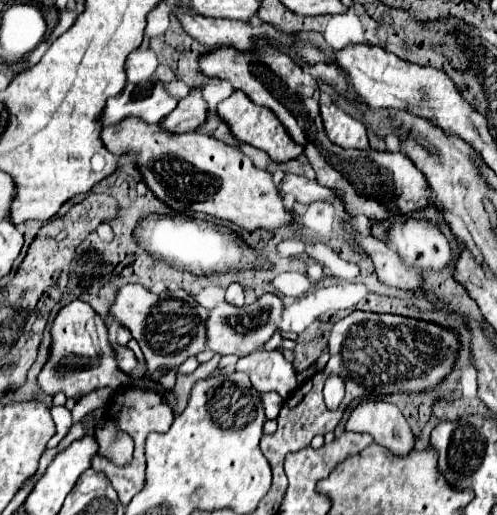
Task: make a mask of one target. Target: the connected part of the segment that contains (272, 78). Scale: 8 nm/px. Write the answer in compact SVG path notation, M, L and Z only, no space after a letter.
M219 47L203 55L203 63L199 63L199 67L207 77L225 79L233 89L243 91L255 105L271 109L291 139L307 149L305 157L317 173L317 183L333 189L351 217L365 215L371 221L383 223L389 217L411 215L437 205L425 175L401 151L345 151L327 139L319 115L319 85L289 55L281 51L243 55L239 51L231 51L231 47Z

